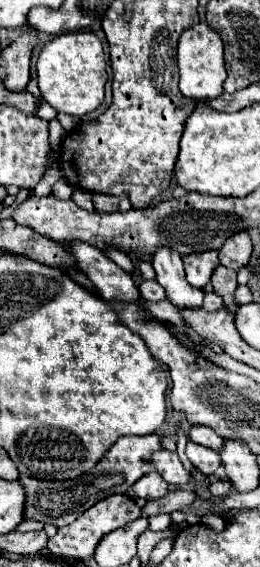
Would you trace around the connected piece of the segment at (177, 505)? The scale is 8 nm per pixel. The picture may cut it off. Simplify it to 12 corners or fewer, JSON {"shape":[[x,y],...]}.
{"shape":[[182,488],[170,490],[158,500],[146,502],[142,514],[172,514],[196,500]]}

